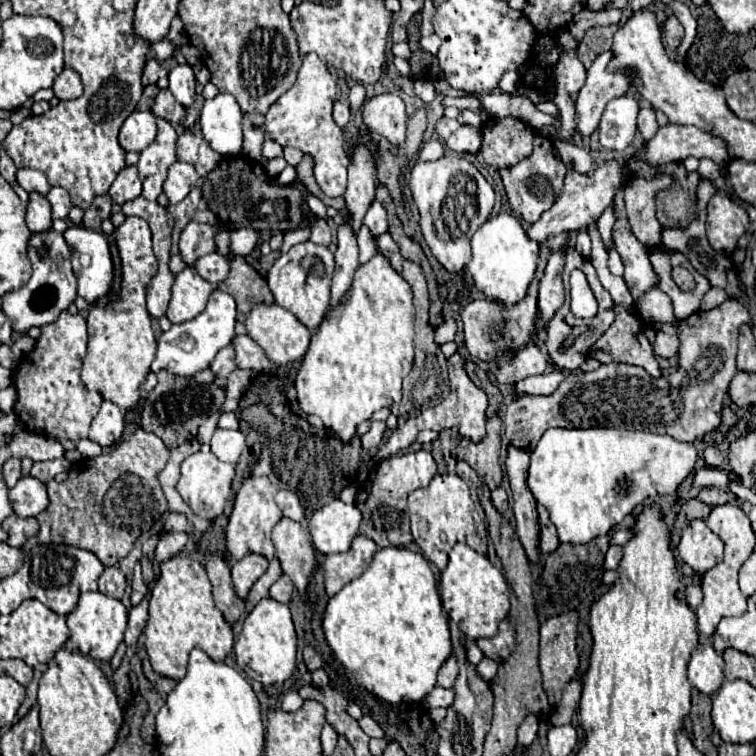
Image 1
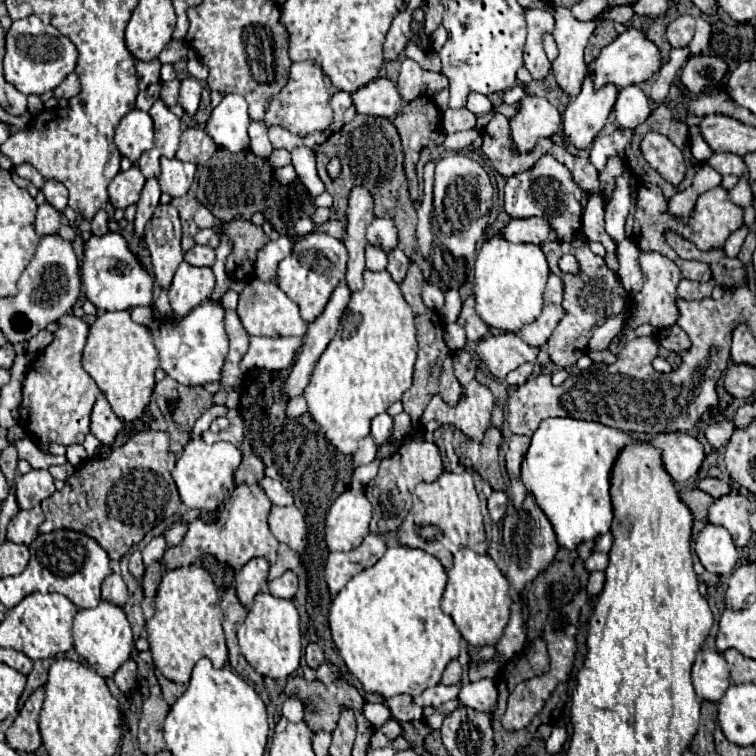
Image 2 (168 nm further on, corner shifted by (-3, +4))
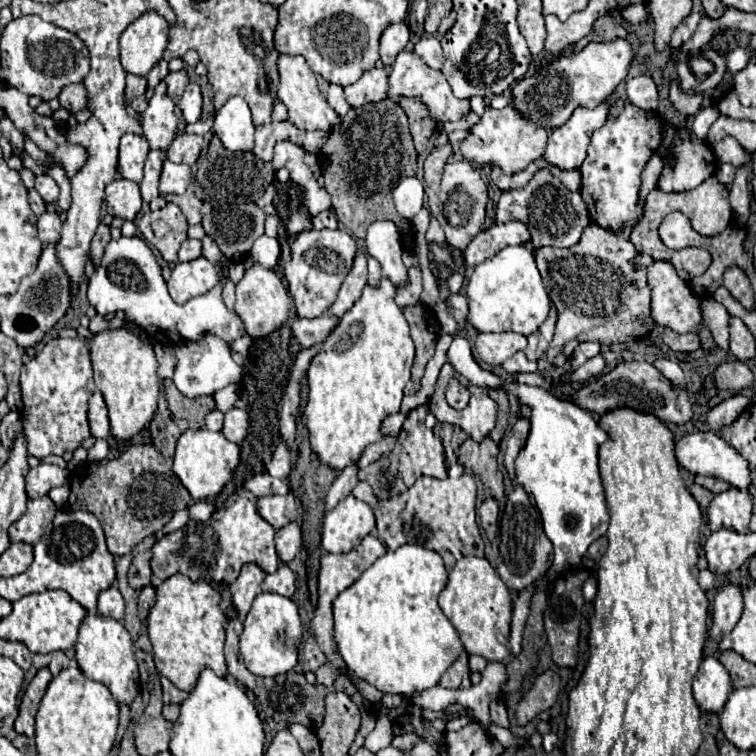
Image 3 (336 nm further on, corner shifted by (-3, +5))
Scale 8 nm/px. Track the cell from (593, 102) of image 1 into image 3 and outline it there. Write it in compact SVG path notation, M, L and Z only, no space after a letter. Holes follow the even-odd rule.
M601 103L595 109L577 107L571 119L561 129L553 129L549 133L543 159L565 171L579 169L585 159L589 139L593 131L605 123L607 111L609 111L607 103Z

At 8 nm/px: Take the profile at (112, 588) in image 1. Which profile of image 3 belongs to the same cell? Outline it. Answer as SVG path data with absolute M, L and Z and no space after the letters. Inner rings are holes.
M113 585L105 591L99 593L99 607L97 607L97 615L109 615L111 619L123 621L123 597L119 593L119 589Z

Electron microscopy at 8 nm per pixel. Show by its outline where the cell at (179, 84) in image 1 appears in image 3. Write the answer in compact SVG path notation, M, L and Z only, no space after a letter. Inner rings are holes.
M189 83L179 99L179 109L187 123L197 123L201 119L201 91L197 83Z

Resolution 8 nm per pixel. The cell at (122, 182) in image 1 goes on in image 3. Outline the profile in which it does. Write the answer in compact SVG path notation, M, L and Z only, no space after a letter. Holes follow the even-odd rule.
M115 179L107 185L105 191L107 211L113 217L121 217L125 221L133 221L135 215L141 211L141 193L139 185L129 179Z

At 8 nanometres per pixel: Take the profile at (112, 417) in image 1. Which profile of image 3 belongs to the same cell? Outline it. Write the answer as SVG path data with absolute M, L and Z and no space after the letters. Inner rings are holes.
M95 391L89 399L89 429L95 439L109 437L109 417L107 417L107 405L103 401L103 395Z

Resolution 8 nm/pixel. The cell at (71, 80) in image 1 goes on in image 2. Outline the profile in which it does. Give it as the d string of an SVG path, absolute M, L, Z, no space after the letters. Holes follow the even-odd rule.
M69 74L69 76L55 88L55 96L57 96L57 98L65 98L65 100L77 96L79 92L81 92L81 84L79 84L77 74Z

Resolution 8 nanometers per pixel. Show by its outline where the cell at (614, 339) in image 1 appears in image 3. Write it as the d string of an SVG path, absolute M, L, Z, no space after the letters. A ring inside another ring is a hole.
M657 359L657 363L653 363L673 385L677 385L679 389L685 389L685 375L683 375L683 369L675 363L675 361L669 361L669 359Z

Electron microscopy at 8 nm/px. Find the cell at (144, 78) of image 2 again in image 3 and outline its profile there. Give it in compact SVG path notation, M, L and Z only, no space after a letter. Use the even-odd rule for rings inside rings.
M127 75L127 87L125 87L125 97L127 101L131 103L135 97L143 95L147 89L147 79L145 77L139 77L139 75Z

